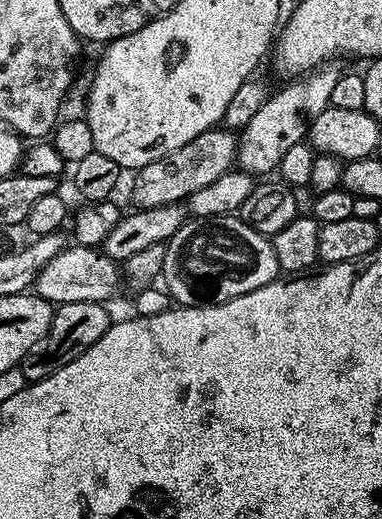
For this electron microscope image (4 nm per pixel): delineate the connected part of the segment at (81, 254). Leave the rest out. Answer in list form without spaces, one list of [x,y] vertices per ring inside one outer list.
[[[70,243],[60,251],[60,255],[56,255],[56,259],[48,259],[34,281],[33,288],[39,297],[57,307],[64,303],[109,302],[109,297],[117,293],[122,281],[124,273],[119,262],[103,253],[101,248]]]

